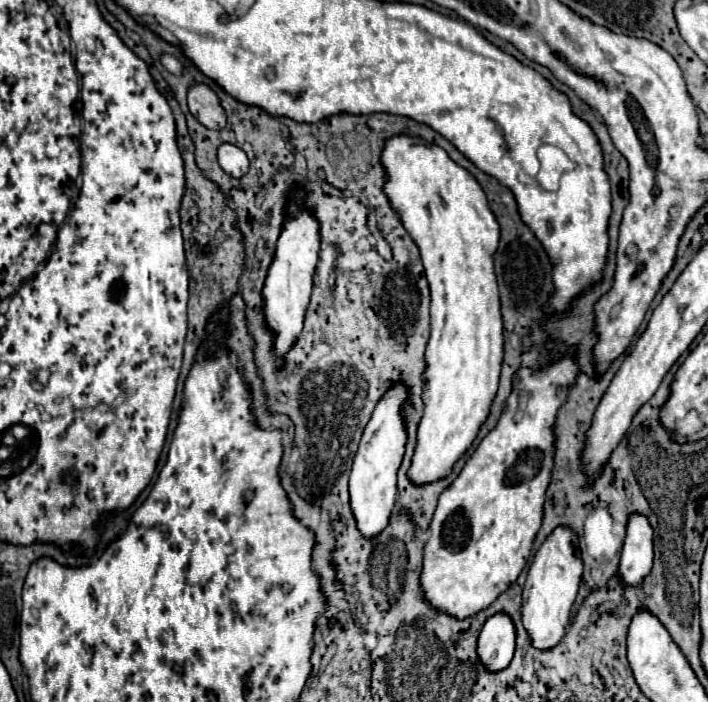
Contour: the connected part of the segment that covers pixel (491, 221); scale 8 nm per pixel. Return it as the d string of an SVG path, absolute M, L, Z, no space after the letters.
M395 136L387 140L381 162L389 178L385 192L421 252L421 262L431 290L431 340L425 352L427 370L423 374L427 382L423 390L425 414L417 430L417 448L409 468L411 482L427 484L445 478L459 456L465 454L475 440L479 426L487 418L497 392L505 336L493 254L497 252L501 228L487 204L483 188L463 166L455 164L443 148L411 136Z

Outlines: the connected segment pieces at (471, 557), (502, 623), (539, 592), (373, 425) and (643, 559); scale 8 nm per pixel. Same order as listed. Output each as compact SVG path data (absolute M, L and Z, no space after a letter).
M547 338L543 342L543 352L549 356L549 362L537 368L519 368L515 372L513 392L509 394L495 428L479 442L477 450L471 454L455 482L439 496L435 516L429 524L431 536L423 550L421 586L425 598L435 608L455 618L467 618L479 610L485 610L501 592L509 588L511 582L517 580L531 556L535 534L541 528L545 492L553 472L553 444L557 440L553 424L561 404L567 400L569 388L575 384L575 378L581 372L577 358L579 348L573 346L567 354L555 356L555 346L557 340Z
M503 612L493 614L483 624L477 646L481 662L489 670L503 670L513 658L515 652L515 624Z
M555 528L537 550L527 574L527 582L523 586L521 618L535 648L551 648L561 640L565 626L569 624L571 606L577 596L581 574L583 558L571 542L569 528Z
M393 382L375 412L365 426L365 432L359 442L359 450L353 458L353 470L349 478L349 494L351 494L351 510L357 520L357 528L363 536L377 536L389 522L389 516L395 508L397 496L397 470L401 466L405 446L407 446L407 420L403 416L407 406L409 386L403 382Z
M633 512L627 522L625 544L621 550L619 576L625 584L641 584L653 566L653 526L649 518Z

